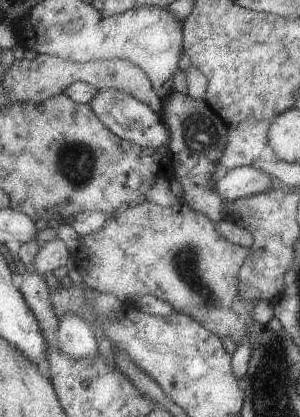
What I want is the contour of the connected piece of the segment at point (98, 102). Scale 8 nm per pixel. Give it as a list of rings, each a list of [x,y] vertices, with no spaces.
[[[115,89],[100,90],[100,93],[94,97],[91,107],[100,121],[122,139],[152,149],[169,146],[172,141],[171,129],[163,120],[162,113],[154,111],[150,105],[136,99],[135,95],[128,95],[124,91]]]

